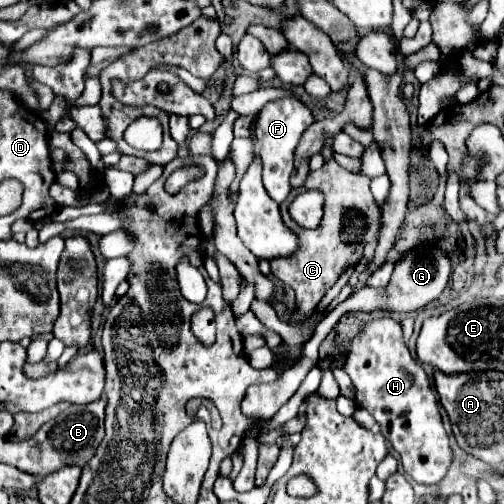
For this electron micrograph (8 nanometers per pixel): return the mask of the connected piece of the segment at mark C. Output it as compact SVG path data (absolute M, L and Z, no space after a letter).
M327 160L323 164L321 170L311 172L307 182L305 182L305 190L319 190L325 196L325 204L323 204L323 218L319 222L319 226L315 230L307 230L301 228L299 224L295 224L289 216L289 202L303 192L301 190L293 190L291 196L281 204L281 214L285 224L297 232L299 236L299 250L289 258L289 262L271 262L271 272L275 278L283 280L287 286L291 286L295 290L297 296L297 310L291 318L291 322L303 320L309 314L315 312L315 306L319 304L319 300L325 296L325 292L337 282L337 278L347 270L347 268L355 268L361 258L363 258L363 244L347 244L343 242L343 220L345 216L349 216L349 212L359 212L365 222L369 232L365 234L365 244L375 240L379 234L379 224L381 224L381 208L377 206L371 188L369 188L369 176L363 174L353 174L349 170L343 170L335 160Z

